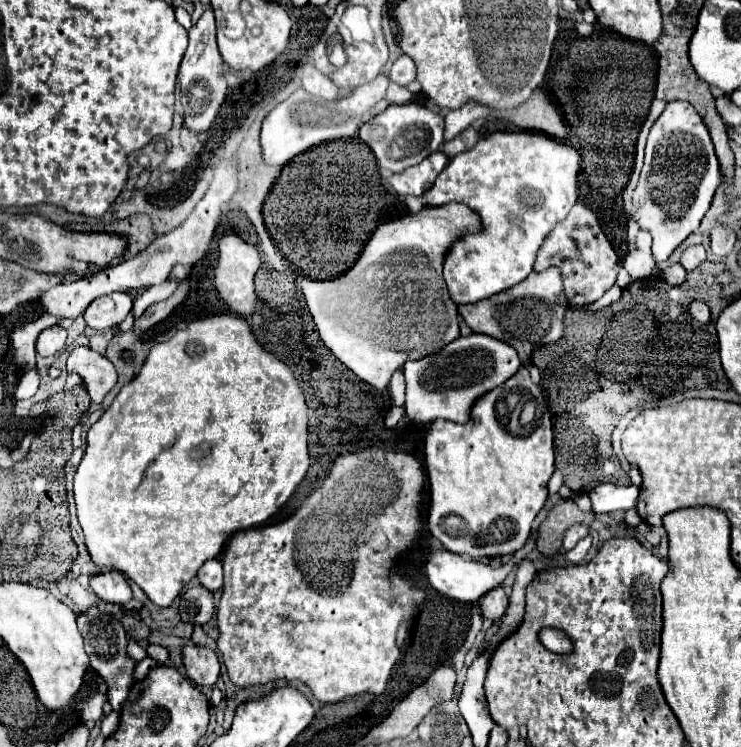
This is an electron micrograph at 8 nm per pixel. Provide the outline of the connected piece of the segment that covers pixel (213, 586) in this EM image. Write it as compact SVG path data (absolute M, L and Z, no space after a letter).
M213 558L213 560L207 560L201 570L197 572L197 578L201 582L201 586L205 586L207 590L215 592L223 586L223 568L221 568L221 560L219 558Z

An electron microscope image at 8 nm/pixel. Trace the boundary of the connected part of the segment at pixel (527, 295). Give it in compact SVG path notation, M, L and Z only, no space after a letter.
M547 268L543 272L531 272L529 278L525 278L525 282L519 282L517 286L501 294L495 294L493 298L481 300L477 304L459 306L459 314L473 332L493 336L513 346L521 362L527 364L535 348L541 348L543 344L555 342L563 336L563 314L567 310L567 302L565 296L561 296L561 292L563 284L559 270Z

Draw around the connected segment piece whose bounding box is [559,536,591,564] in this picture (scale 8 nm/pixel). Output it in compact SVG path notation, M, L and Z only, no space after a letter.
M587 536L587 538L583 538L571 552L565 552L565 556L559 556L559 558L563 558L563 560L567 560L567 562L571 562L571 564L581 564L583 562L583 558L587 556L587 552L589 552L589 548L591 548L591 536Z

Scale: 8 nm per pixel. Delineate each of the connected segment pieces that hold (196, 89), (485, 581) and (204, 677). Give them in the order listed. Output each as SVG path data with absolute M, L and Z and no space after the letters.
M211 8L205 10L199 22L189 30L189 46L185 50L185 56L179 68L179 82L181 82L181 104L185 110L185 128L191 130L191 134L195 136L201 132L207 132L213 120L217 118L219 108L227 96L223 60L215 42L215 18Z
M431 550L429 554L429 560L425 562L425 576L429 580L429 584L453 598L453 600L459 600L459 602L477 602L481 596L485 596L489 590L497 588L503 584L505 576L511 572L511 566L513 566L515 560L503 564L501 568L491 568L487 562L481 562L481 560L471 560L471 558L465 558L465 556L457 556L449 550Z
M201 646L183 648L183 664L197 686L213 686L219 678L219 658L213 650Z

